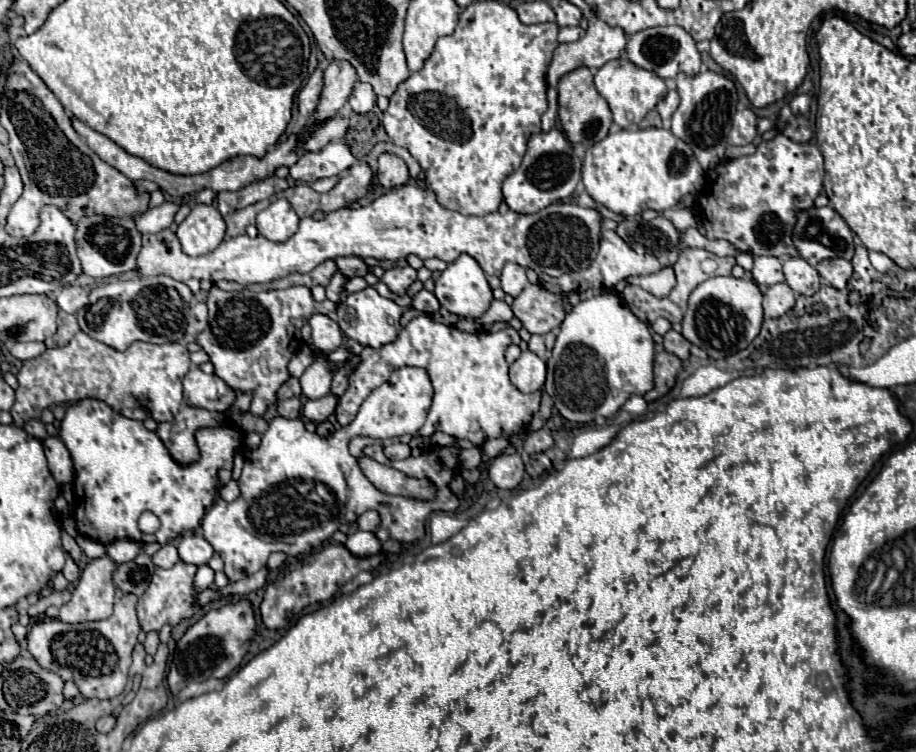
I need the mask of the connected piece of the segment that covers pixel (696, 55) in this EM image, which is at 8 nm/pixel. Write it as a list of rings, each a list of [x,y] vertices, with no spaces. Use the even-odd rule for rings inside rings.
[[[658,26],[658,28],[648,28],[642,32],[636,32],[634,36],[628,38],[626,56],[632,64],[636,64],[644,70],[650,70],[660,78],[676,78],[678,72],[696,76],[702,66],[700,52],[696,50],[696,42],[680,26]]]

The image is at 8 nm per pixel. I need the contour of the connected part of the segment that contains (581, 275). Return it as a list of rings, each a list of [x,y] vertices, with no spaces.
[[[604,230],[600,238],[600,250],[598,258],[586,272],[568,272],[566,276],[552,278],[552,276],[540,276],[540,284],[554,294],[568,294],[568,292],[580,292],[582,288],[592,290],[612,290],[616,282],[628,278],[628,276],[648,276],[660,270],[660,262],[654,256],[640,256],[636,254],[614,230]]]

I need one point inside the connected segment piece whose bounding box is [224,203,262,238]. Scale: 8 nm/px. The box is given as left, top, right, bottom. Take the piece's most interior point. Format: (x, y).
(236, 222)

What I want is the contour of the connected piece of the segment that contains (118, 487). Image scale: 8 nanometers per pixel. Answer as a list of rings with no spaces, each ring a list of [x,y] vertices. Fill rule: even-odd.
[[[80,400],[76,406],[70,406],[66,410],[64,420],[60,422],[58,438],[68,448],[74,466],[74,498],[76,498],[74,518],[78,524],[78,532],[100,544],[110,544],[112,540],[120,540],[120,538],[128,538],[144,544],[146,542],[166,544],[168,540],[180,536],[182,532],[194,530],[200,524],[206,508],[210,508],[210,504],[214,502],[218,468],[232,470],[232,458],[236,454],[236,448],[242,446],[242,434],[236,428],[202,428],[196,434],[200,446],[200,460],[182,466],[170,460],[170,454],[166,452],[162,440],[154,432],[146,430],[142,422],[126,420],[124,416],[118,416],[118,412],[114,412],[110,406],[102,404],[100,400]],[[146,510],[154,512],[162,522],[156,534],[142,534],[138,530],[138,516]]]

